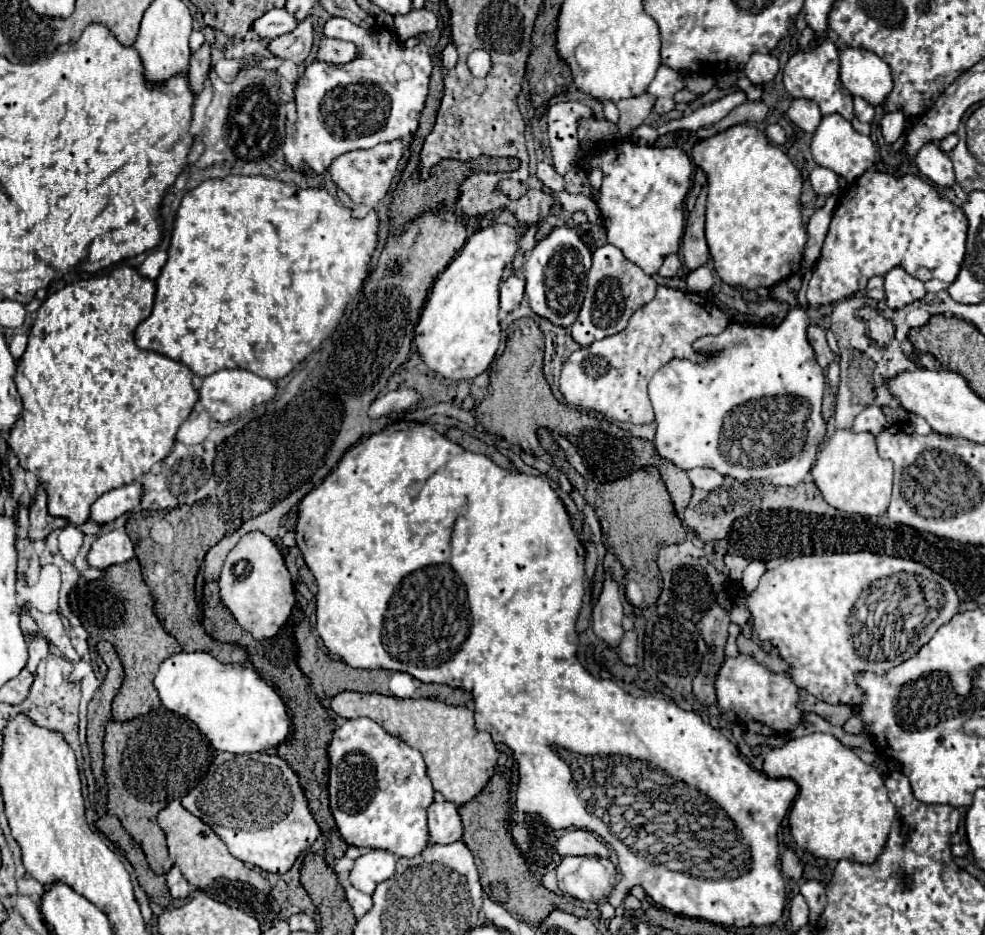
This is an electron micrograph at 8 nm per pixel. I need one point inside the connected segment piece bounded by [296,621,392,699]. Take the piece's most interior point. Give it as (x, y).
(330, 676)

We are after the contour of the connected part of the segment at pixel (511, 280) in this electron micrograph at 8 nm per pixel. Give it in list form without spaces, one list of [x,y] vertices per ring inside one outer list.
[[[510,275],[506,281],[502,281],[500,285],[500,309],[502,311],[512,311],[514,307],[520,305],[524,295],[524,279]]]

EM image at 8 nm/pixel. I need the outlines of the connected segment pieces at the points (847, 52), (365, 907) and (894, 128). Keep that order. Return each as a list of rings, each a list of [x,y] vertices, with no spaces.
[[[846,47],[840,53],[842,85],[870,105],[882,105],[892,91],[892,73],[888,63],[866,49]]]
[[[348,887],[348,889],[346,889],[346,897],[348,897],[348,903],[350,903],[352,909],[354,909],[356,919],[364,917],[364,915],[370,911],[370,907],[372,907],[372,897],[370,897],[370,895],[364,895],[362,891],[358,891],[358,889],[354,889],[354,887]]]
[[[898,109],[898,111],[892,111],[892,113],[886,113],[884,117],[882,117],[882,135],[884,135],[884,139],[888,141],[888,143],[894,143],[900,135],[902,135],[902,131],[904,131],[904,121],[906,121],[906,117],[904,117],[904,113],[902,113],[902,109]]]

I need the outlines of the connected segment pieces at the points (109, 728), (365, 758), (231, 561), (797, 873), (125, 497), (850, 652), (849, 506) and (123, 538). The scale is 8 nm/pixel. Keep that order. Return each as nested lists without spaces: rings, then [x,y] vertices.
[[[164,707],[154,709],[142,717],[130,719],[130,721],[114,721],[112,719],[106,725],[104,773],[106,773],[106,785],[108,785],[108,813],[118,817],[120,823],[126,827],[126,831],[134,837],[134,841],[142,845],[146,859],[150,863],[150,869],[156,875],[166,875],[172,867],[172,861],[170,861],[168,849],[166,849],[164,831],[158,827],[156,815],[170,801],[184,797],[188,791],[192,791],[202,781],[214,755],[216,755],[216,749],[210,747],[208,739],[200,733],[200,729],[192,721],[188,721],[186,717],[180,717]]]
[[[368,717],[348,719],[334,731],[328,747],[330,757],[330,809],[348,845],[386,849],[396,857],[416,857],[428,845],[426,809],[434,801],[434,787],[426,773],[426,763],[418,749],[406,745],[402,739],[384,731]]]
[[[252,531],[236,543],[236,547],[226,557],[218,583],[222,603],[232,611],[234,619],[256,639],[274,637],[288,621],[296,605],[294,584],[286,569],[284,557],[274,541],[260,531]]]
[[[786,849],[782,855],[782,871],[790,879],[796,879],[796,881],[802,877],[802,861],[798,859],[798,855],[792,849]]]
[[[140,483],[124,485],[120,489],[112,489],[104,493],[94,505],[92,505],[92,521],[98,523],[110,523],[116,517],[136,509],[142,501],[144,487]]]
[[[870,551],[802,555],[768,569],[752,593],[746,593],[738,583],[730,583],[726,589],[736,605],[750,611],[758,639],[776,647],[780,657],[790,665],[786,675],[798,687],[812,693],[818,701],[852,707],[864,703],[864,691],[856,685],[856,675],[864,671],[886,675],[892,667],[914,657],[958,613],[960,605],[952,583],[924,563]]]
[[[846,429],[834,431],[828,437],[812,467],[812,477],[826,503],[842,513],[862,517],[880,517],[886,513],[892,493],[892,473],[892,461],[878,455],[872,433],[852,433]]]
[[[112,529],[96,539],[90,549],[88,563],[96,569],[108,569],[116,563],[126,563],[134,557],[134,543],[124,529]]]

